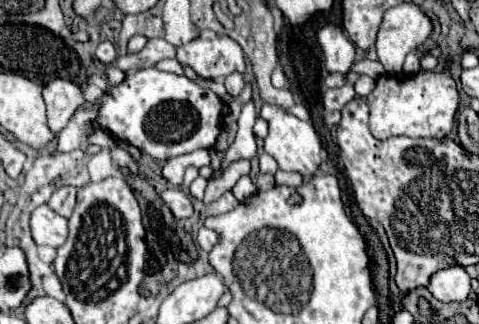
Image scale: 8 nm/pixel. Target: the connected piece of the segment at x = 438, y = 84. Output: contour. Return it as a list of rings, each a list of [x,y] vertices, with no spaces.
[[[447,60],[441,72],[417,72],[413,74],[383,74],[377,78],[375,90],[367,96],[371,110],[369,128],[379,140],[391,136],[411,136],[411,138],[445,138],[455,122],[455,112],[459,108],[459,92],[455,78],[451,74],[451,60]]]

